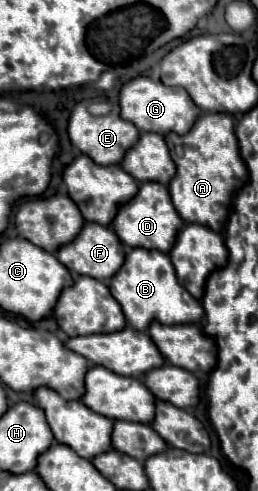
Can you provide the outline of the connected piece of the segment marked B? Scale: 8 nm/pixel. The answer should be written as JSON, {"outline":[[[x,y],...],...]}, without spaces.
{"outline":[[[131,249],[125,257],[123,267],[109,281],[109,289],[111,289],[113,297],[119,301],[119,305],[123,307],[127,323],[139,331],[147,331],[151,321],[157,321],[163,325],[195,323],[205,313],[203,305],[179,285],[175,267],[167,253]]]}

